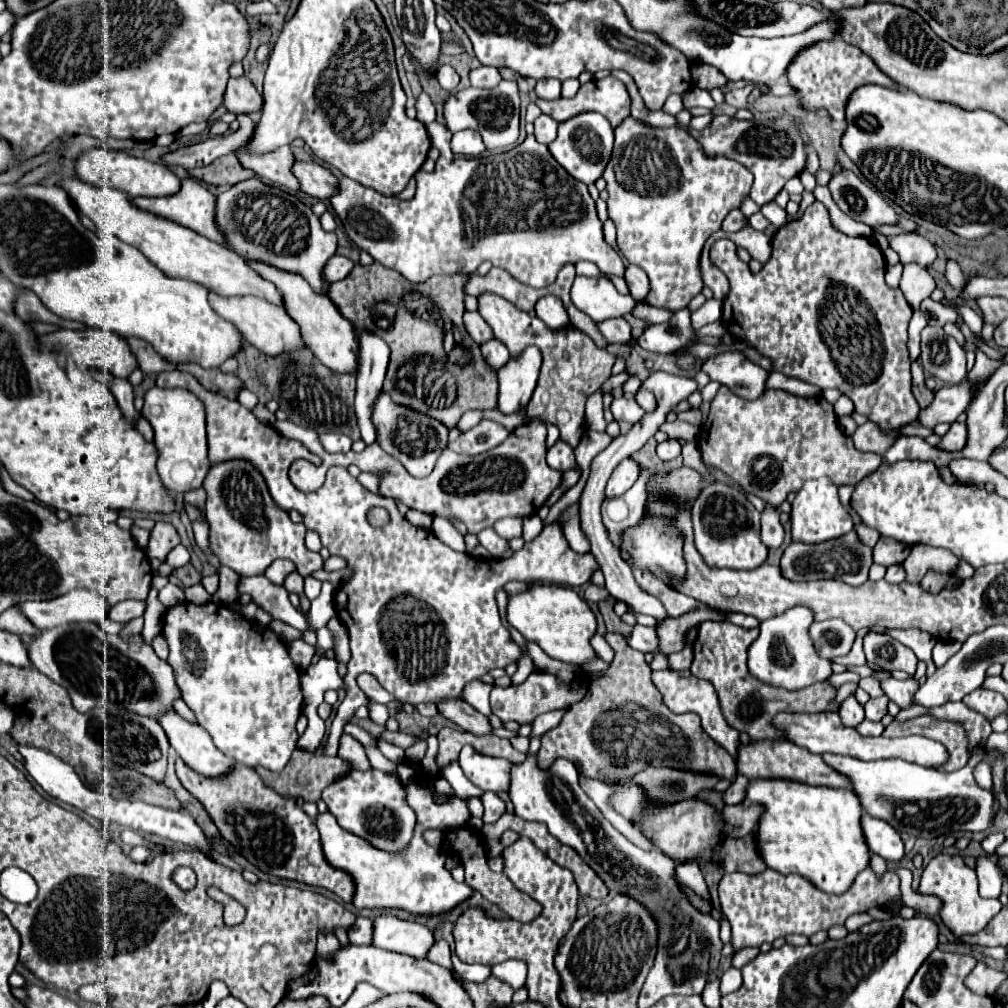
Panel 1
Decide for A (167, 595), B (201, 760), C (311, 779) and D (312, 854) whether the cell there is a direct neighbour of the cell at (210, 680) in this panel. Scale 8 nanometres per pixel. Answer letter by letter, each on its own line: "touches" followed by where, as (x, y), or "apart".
A: touches (175, 605)
B: touches (214, 744)
C: touches (277, 770)
D: touches (245, 764)

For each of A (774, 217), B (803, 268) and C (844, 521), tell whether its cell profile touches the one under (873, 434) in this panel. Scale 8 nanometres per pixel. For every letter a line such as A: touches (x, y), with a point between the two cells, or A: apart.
A: apart
B: touches (880, 428)
C: apart

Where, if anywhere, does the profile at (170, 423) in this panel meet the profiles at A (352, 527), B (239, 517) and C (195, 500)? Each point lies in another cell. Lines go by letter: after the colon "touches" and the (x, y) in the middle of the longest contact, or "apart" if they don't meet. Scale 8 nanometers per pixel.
A: touches (204, 411)
B: touches (206, 476)
C: touches (193, 489)

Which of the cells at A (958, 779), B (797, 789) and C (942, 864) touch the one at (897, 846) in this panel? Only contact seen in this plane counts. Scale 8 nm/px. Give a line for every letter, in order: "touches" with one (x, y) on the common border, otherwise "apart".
A: touches (882, 820)
B: touches (863, 833)
C: apart

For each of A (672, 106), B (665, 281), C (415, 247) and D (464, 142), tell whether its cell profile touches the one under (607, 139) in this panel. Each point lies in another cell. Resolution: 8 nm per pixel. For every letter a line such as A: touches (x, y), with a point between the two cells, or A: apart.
A: apart
B: touches (611, 152)
C: touches (564, 168)
D: apart

